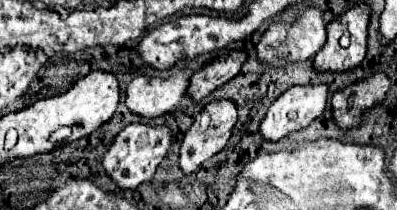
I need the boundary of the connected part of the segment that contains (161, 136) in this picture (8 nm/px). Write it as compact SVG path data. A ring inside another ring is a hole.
M144 122L128 124L116 136L114 144L106 152L104 170L120 188L136 188L142 182L152 180L158 164L164 160L170 146L172 146L172 130L166 124L164 126L150 126L150 124L144 124Z

